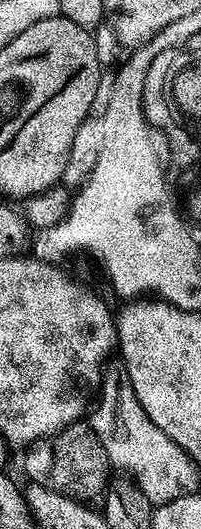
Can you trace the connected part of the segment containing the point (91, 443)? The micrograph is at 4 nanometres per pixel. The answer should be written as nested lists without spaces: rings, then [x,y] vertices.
[[[86,422],[68,424],[51,436],[34,441],[25,452],[22,464],[26,467],[27,481],[79,502],[97,501],[112,479],[112,465],[108,454]]]

